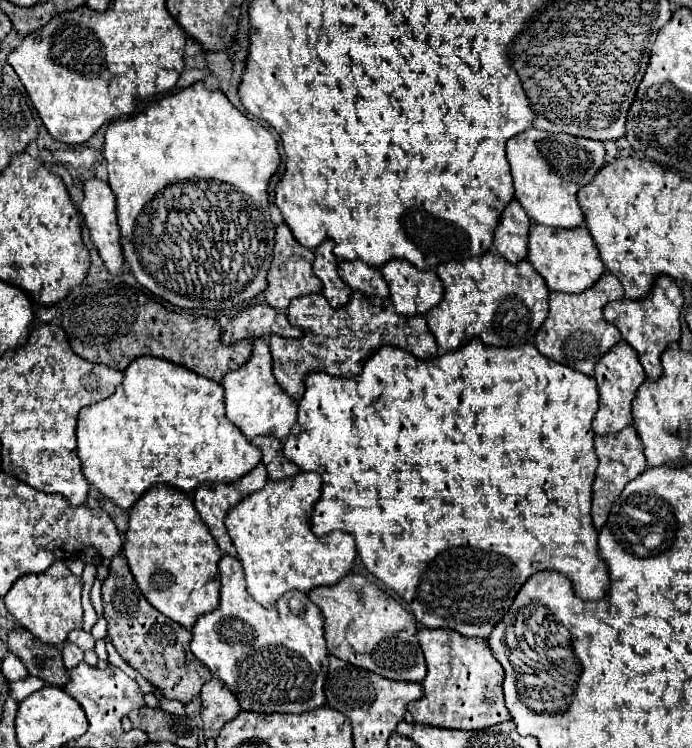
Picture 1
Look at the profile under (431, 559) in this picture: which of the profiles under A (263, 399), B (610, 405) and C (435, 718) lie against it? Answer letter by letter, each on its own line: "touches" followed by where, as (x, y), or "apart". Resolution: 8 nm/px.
A: touches (296, 424)
B: touches (598, 404)
C: touches (455, 631)

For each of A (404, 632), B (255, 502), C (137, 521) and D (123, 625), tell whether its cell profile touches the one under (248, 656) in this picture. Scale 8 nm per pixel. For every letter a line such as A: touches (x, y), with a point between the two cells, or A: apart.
A: touches (324, 621)
B: touches (252, 595)
C: touches (219, 594)
D: touches (196, 657)

